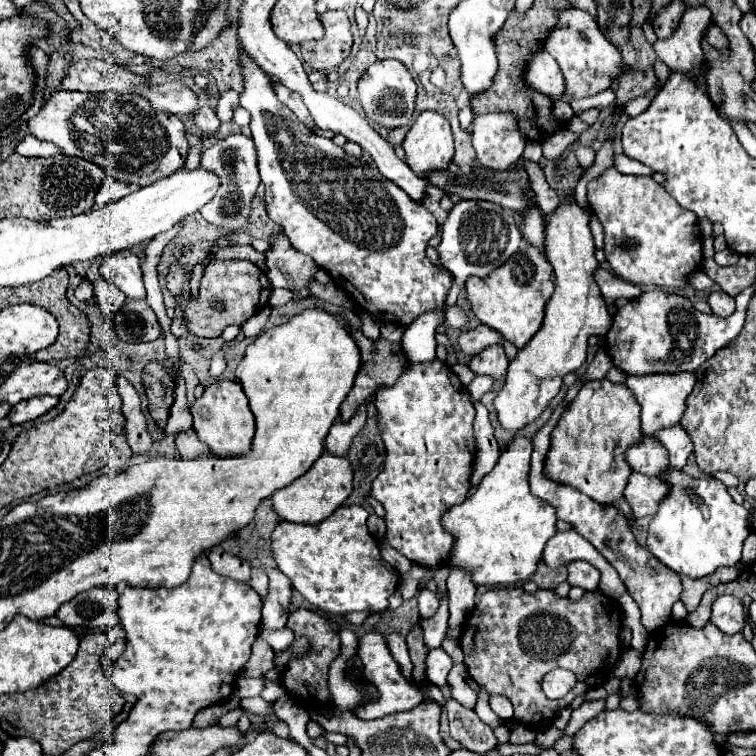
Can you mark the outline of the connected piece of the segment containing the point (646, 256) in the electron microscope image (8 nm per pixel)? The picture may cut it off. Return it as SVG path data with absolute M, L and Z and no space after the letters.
M606 168L598 178L588 182L588 202L602 222L604 228L604 254L612 272L624 282L638 286L660 286L660 288L684 288L688 286L688 274L696 272L702 262L702 232L698 216L684 210L662 184L648 176L620 174L616 168Z

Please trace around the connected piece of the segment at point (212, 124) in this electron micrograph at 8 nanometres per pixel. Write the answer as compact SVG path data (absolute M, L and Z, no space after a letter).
M204 106L204 108L196 110L196 114L194 114L194 124L196 124L202 132L218 132L218 128L220 128L220 118L216 116L214 108Z

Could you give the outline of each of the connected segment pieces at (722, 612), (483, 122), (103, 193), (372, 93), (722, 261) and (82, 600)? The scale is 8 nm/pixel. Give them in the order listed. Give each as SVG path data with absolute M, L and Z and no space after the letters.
M718 596L712 606L712 622L724 634L738 634L744 630L744 608L734 596Z
M482 114L474 116L472 144L480 166L504 172L522 156L526 136L516 126L516 118L512 114Z
M104 180L104 184L100 186L98 194L96 194L96 208L102 208L104 204L108 202L114 202L114 200L120 200L124 198L126 194L132 194L136 192L140 186L136 184L126 184L126 182L120 182L120 180Z
M386 58L386 60L376 60L374 64L370 64L364 76L358 80L358 94L360 94L360 104L366 112L366 118L372 124L380 124L386 128L406 126L414 116L416 82L400 60Z
M722 250L722 252L716 252L716 262L720 264L720 266L730 266L730 264L736 264L738 262L738 254L736 252L732 252L732 250Z
M94 588L92 592L82 592L80 596L76 596L76 600L64 604L64 608L60 608L60 612L56 614L64 626L68 628L86 628L86 630L108 630L112 626L116 626L120 622L118 618L118 592L110 590L110 588Z

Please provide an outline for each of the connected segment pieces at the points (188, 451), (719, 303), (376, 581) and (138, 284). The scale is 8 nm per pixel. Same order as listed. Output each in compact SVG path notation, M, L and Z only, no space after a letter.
M194 430L178 432L178 434L176 434L176 446L178 446L180 456L182 456L184 460L194 460L194 458L210 452L210 448L208 448L204 442L198 440L198 436L196 436Z
M722 290L712 292L708 296L708 304L712 308L712 314L716 314L720 318L726 318L726 316L730 316L734 312L734 298L728 296L728 294L724 294Z
M340 506L320 524L292 524L280 522L270 536L270 550L276 568L286 574L292 586L320 612L348 614L348 612L384 612L388 596L396 590L400 574L380 556L380 542L366 528L368 512L362 506Z
M130 250L108 254L100 266L100 274L104 274L108 280L118 284L118 288L122 288L122 292L130 300L146 296L146 290L142 284L140 258Z

